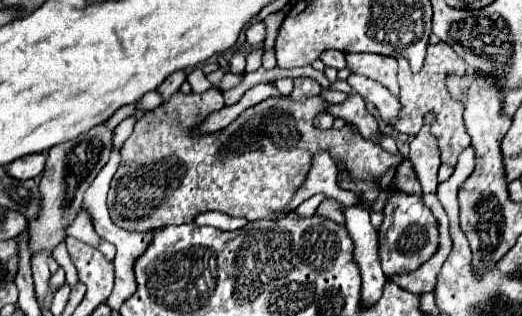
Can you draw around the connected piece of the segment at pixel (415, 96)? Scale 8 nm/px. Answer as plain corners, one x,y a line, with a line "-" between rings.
438,42
436,46
428,46
424,68
418,74
410,72
410,66
404,58
398,60
398,84
400,84
400,98
398,100
402,104
402,110
400,110
398,120
392,124
392,128
398,132
406,132
406,134
418,134
418,130
424,124
424,114
434,112
432,134
438,138
442,162
452,164
452,166
456,164
458,154
470,146
470,138
468,138
464,122
462,122
462,106
446,90
446,78
448,78
448,74
464,74
466,68
468,66
462,62
462,58
446,42

